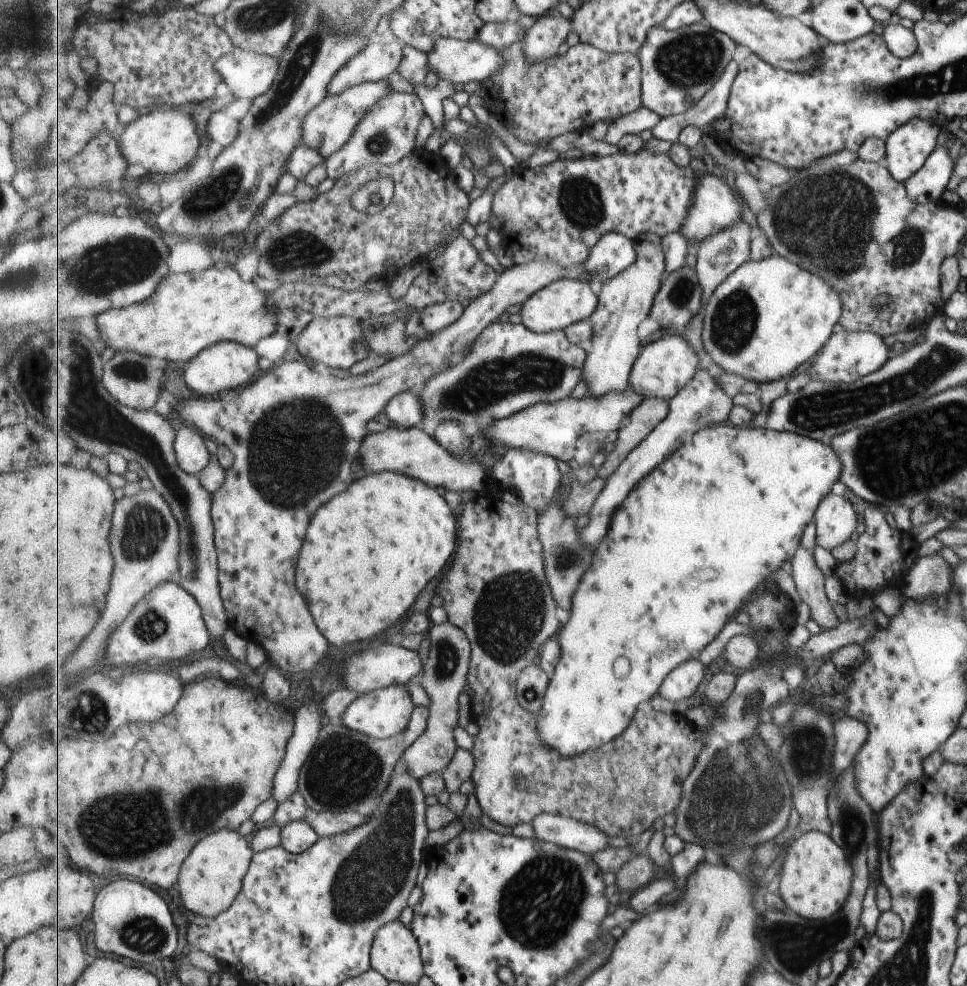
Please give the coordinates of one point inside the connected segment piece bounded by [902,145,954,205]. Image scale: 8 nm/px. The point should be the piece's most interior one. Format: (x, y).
(925, 185)

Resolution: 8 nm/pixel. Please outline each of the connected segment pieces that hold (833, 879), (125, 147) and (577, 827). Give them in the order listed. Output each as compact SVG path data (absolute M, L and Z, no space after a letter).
M809 831L797 836L787 848L789 854L783 866L781 894L791 910L808 919L826 919L842 909L850 894L854 871L841 849L830 835L819 831Z
M163 106L146 111L138 119L125 125L124 131L116 139L128 164L142 164L146 172L170 174L171 176L183 174L189 169L196 160L199 148L201 148L201 134L199 134L195 122L191 120L187 108L182 106Z
M543 813L531 822L537 839L588 855L610 846L610 837L596 826L568 817Z

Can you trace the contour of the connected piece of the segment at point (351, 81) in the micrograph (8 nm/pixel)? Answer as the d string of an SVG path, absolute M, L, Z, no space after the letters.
M401 42L371 43L356 54L330 82L329 95L338 95L354 86L396 77L397 66L403 58Z

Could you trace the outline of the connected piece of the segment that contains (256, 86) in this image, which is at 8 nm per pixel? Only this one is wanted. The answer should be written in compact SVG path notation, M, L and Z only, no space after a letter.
M236 48L217 62L217 70L230 92L238 98L255 100L271 90L278 70L280 58Z

